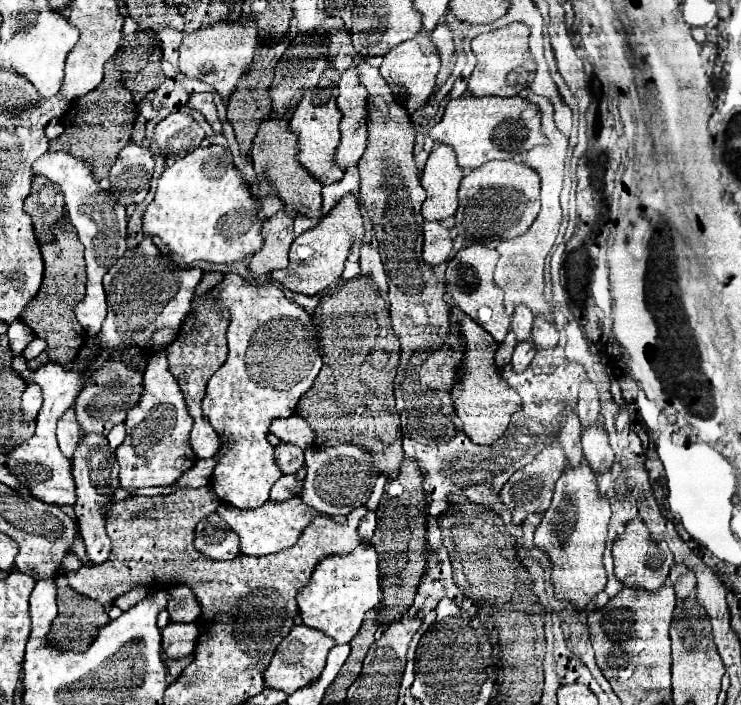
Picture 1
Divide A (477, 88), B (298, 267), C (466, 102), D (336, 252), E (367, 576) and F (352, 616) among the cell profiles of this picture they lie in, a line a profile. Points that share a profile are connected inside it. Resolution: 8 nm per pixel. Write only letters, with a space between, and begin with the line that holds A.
A
B D
C
E F

